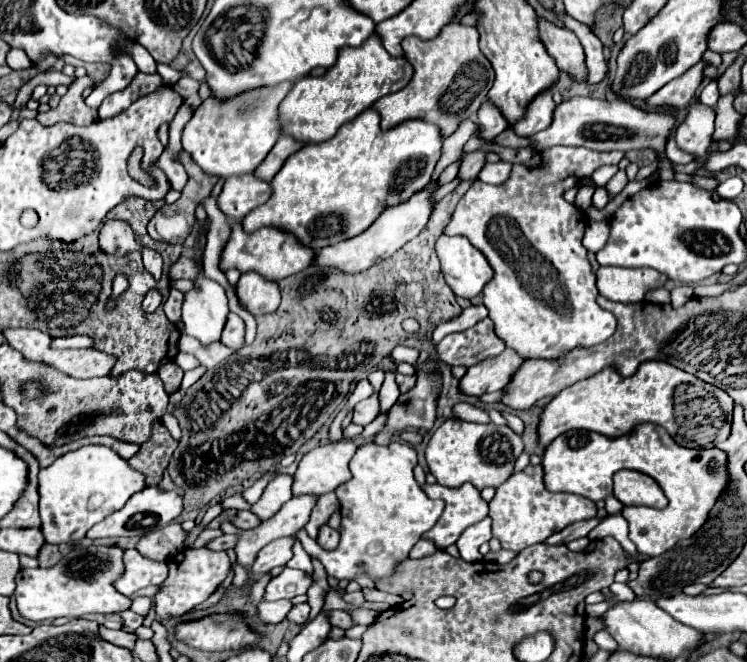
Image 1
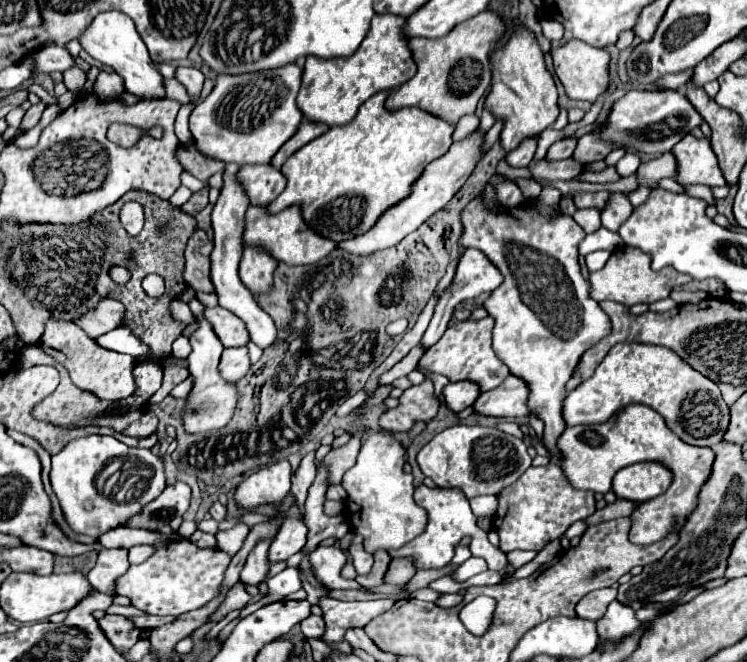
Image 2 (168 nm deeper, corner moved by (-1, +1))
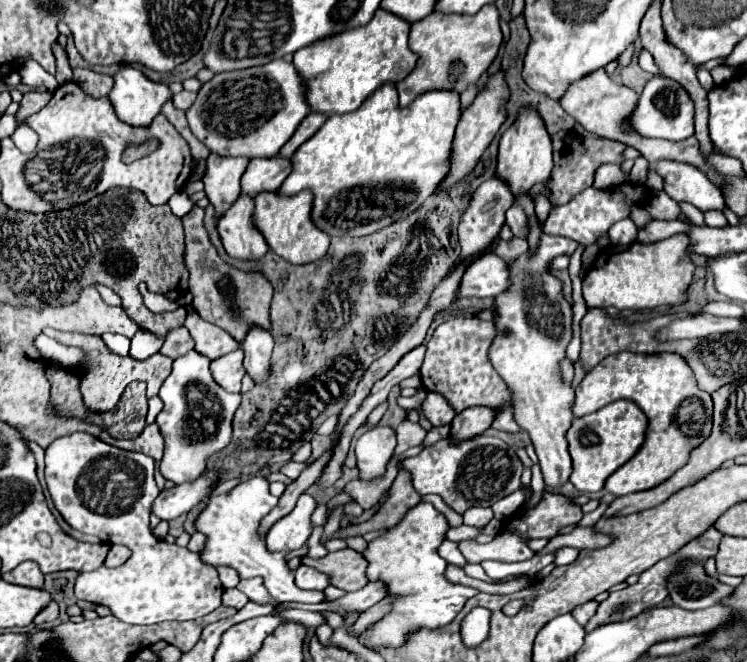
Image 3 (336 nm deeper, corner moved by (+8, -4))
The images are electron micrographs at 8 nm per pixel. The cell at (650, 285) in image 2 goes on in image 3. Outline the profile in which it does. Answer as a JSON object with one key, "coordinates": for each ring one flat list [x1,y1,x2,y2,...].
{"coordinates":[[674,234,654,244,608,246,596,258,582,280,582,296,588,308,614,306,618,310,646,310,658,306,680,306,688,300,688,288,696,264,688,256,688,236]]}

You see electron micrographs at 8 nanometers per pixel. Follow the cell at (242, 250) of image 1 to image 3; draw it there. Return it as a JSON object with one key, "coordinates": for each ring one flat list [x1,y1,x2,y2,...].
{"coordinates":[[302,190,294,196,282,196,278,192,260,192,260,196,254,198,254,222,264,234,268,246,282,256,284,260,292,264,310,264,320,260,320,256,326,256,330,236,314,226,310,214,312,214,312,192]]}

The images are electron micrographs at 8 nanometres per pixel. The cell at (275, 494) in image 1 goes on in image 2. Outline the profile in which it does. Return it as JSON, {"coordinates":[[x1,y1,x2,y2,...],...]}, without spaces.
{"coordinates":[[195,531,189,539,191,543,195,543,199,549,217,549,217,539,211,533,203,533,203,531]]}

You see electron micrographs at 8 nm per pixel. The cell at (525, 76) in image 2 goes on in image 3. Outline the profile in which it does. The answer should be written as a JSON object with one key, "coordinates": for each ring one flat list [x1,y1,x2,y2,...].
{"coordinates":[[522,112,520,120,512,124,500,138,500,152,498,152,498,166,494,176,508,184,512,196,522,196,526,188,536,182,546,182,552,170,552,142,550,136,540,124,540,116,536,112]]}

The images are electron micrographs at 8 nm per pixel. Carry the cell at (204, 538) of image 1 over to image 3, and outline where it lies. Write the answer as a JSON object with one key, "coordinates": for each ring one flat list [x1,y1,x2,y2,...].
{"coordinates":[[218,568,218,574,220,574,220,582,224,588,236,588,238,576,236,572,232,572,232,568]]}

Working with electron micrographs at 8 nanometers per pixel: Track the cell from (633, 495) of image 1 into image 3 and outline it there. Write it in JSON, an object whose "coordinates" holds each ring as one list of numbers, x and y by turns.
{"coordinates":[[620,352,606,356,578,384,574,416,592,414,618,398,634,400,642,408,648,418,648,432,640,450,606,480,606,490,616,496,648,490,662,484,680,466,686,464,690,450,710,434,712,398,708,392,700,390,692,368,680,354]]}

